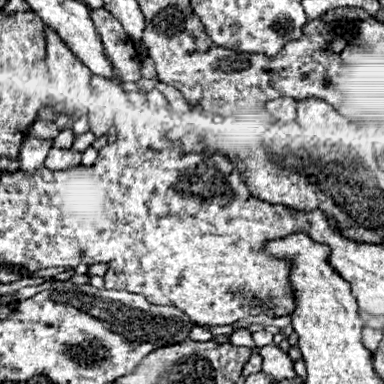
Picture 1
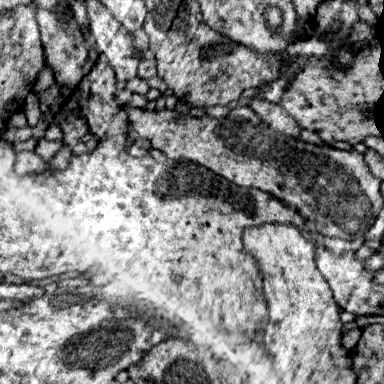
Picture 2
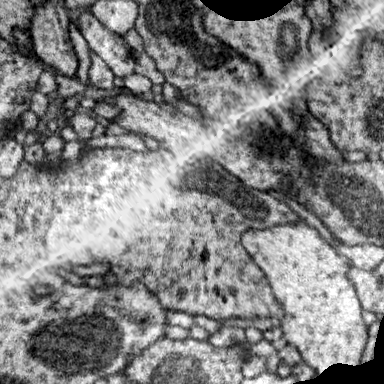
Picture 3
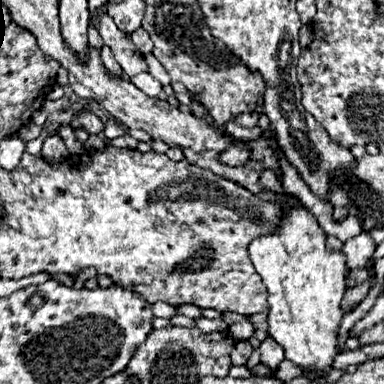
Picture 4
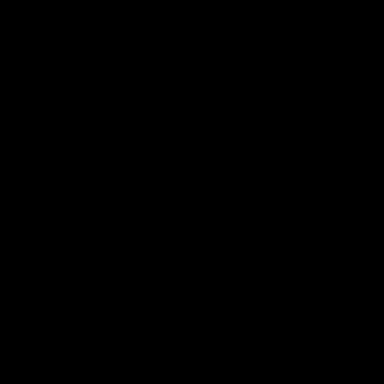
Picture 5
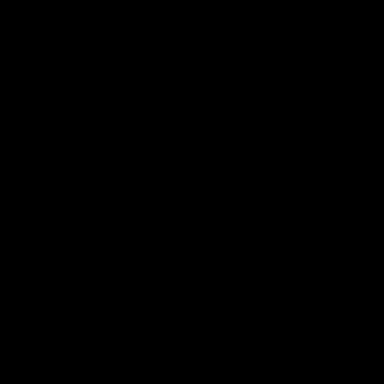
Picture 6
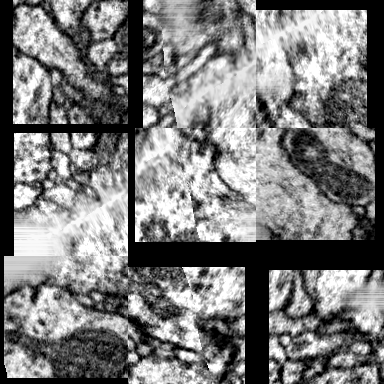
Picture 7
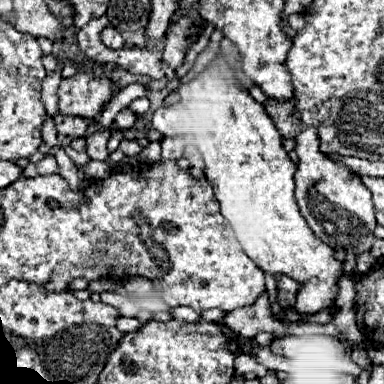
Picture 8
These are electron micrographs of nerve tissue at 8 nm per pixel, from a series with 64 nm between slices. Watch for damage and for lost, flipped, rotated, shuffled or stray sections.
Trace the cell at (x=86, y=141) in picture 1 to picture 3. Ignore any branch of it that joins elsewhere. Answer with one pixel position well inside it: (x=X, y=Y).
(x=53, y=146)

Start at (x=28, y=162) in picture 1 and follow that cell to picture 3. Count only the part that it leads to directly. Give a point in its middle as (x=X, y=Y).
(x=9, y=156)

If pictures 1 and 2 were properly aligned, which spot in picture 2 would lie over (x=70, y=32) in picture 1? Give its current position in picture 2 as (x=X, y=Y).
(x=67, y=23)

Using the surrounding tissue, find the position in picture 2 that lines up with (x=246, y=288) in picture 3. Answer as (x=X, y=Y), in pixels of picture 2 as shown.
(x=238, y=294)

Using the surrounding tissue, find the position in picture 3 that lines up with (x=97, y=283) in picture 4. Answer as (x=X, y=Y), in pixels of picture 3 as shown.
(x=106, y=282)

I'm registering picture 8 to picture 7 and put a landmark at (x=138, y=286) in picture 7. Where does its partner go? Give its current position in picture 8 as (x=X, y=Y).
(x=142, y=247)

